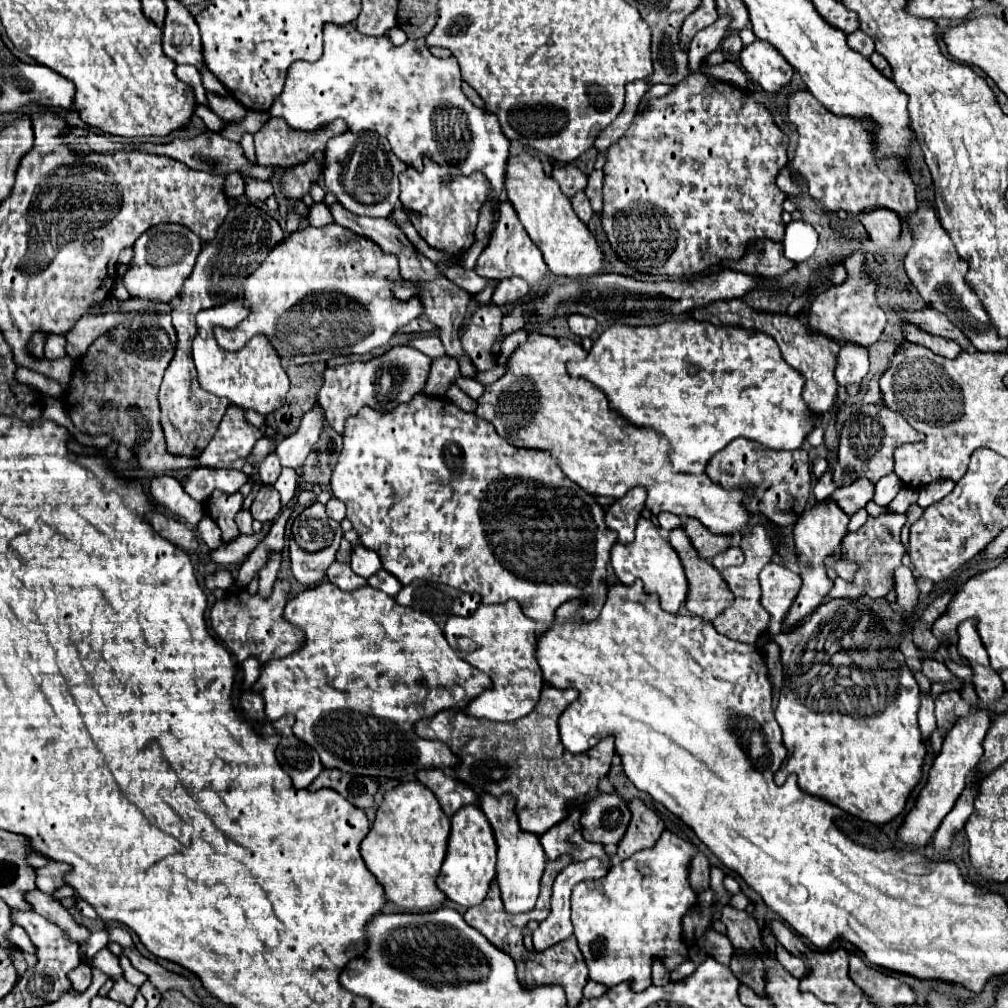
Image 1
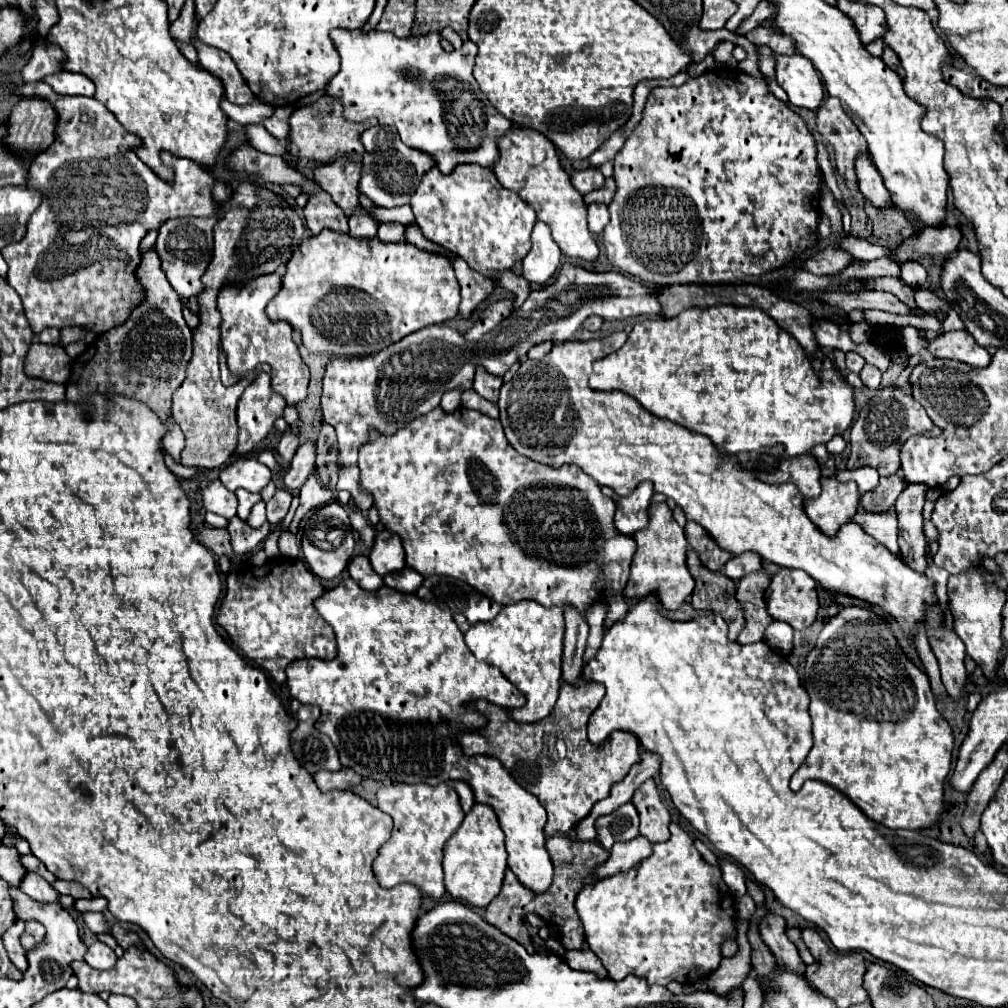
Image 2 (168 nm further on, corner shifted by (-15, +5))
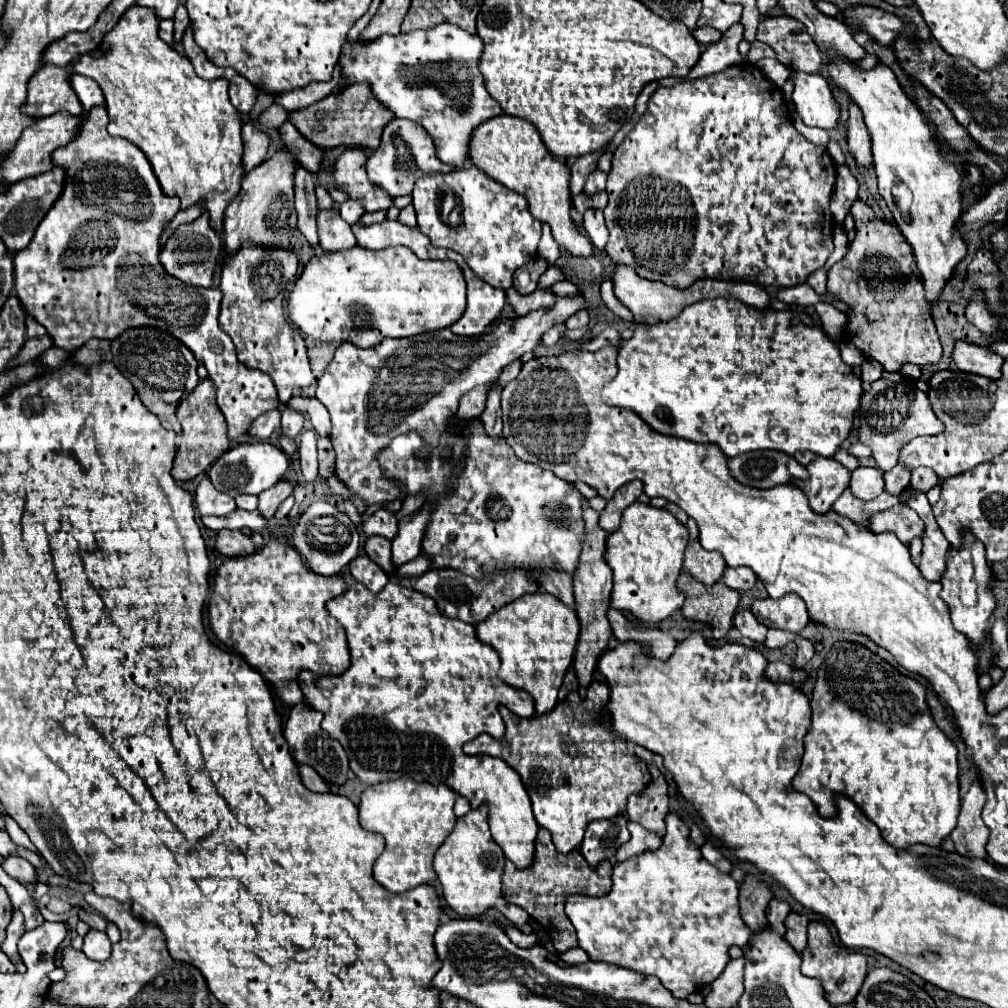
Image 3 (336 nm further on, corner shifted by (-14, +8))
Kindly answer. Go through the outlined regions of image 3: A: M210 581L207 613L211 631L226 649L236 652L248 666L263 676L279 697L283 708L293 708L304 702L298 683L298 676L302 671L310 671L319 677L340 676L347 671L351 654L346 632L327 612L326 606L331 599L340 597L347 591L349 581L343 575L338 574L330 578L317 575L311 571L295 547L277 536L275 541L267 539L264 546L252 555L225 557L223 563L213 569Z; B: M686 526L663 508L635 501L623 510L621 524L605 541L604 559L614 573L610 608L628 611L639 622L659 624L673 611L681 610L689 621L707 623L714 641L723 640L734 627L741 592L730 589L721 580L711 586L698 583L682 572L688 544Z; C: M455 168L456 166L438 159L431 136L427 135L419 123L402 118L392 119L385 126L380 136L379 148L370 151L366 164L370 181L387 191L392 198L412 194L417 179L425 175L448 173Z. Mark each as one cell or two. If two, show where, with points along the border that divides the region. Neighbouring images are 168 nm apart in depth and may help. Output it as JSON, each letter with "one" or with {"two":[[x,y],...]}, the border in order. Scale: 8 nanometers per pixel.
{"A":"one","B":{"two":[[682,572],[678,575],[675,582],[677,589],[683,596],[680,609]]},"C":"one"}

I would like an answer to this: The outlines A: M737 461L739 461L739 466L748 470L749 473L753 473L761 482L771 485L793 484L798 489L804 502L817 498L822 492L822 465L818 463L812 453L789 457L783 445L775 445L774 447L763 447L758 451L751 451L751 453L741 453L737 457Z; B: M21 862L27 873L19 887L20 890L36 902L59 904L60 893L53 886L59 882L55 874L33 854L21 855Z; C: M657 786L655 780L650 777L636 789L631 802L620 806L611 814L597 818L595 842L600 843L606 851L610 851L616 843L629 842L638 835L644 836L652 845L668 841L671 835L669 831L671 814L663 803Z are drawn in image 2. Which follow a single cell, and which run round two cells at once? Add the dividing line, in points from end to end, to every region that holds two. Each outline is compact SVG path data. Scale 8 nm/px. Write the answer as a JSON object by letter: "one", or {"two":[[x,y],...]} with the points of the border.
{"A":"one","B":{"two":[[27,872],[36,872],[53,884]]},"C":{"two":[[631,802],[637,810],[639,834]]}}

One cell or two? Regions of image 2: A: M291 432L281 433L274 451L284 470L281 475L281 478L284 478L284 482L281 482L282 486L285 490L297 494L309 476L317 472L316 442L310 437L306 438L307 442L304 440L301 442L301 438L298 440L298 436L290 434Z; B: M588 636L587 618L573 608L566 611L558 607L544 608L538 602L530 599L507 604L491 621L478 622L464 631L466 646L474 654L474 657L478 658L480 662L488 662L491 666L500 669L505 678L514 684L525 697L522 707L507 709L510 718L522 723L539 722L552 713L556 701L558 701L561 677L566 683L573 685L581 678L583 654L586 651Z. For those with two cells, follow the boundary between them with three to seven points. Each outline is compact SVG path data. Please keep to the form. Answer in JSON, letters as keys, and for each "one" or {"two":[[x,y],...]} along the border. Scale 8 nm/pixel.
{"A":{"two":[[301,442],[293,456],[284,470]]},"B":{"two":[[563,611],[564,630],[560,664],[561,676]]}}

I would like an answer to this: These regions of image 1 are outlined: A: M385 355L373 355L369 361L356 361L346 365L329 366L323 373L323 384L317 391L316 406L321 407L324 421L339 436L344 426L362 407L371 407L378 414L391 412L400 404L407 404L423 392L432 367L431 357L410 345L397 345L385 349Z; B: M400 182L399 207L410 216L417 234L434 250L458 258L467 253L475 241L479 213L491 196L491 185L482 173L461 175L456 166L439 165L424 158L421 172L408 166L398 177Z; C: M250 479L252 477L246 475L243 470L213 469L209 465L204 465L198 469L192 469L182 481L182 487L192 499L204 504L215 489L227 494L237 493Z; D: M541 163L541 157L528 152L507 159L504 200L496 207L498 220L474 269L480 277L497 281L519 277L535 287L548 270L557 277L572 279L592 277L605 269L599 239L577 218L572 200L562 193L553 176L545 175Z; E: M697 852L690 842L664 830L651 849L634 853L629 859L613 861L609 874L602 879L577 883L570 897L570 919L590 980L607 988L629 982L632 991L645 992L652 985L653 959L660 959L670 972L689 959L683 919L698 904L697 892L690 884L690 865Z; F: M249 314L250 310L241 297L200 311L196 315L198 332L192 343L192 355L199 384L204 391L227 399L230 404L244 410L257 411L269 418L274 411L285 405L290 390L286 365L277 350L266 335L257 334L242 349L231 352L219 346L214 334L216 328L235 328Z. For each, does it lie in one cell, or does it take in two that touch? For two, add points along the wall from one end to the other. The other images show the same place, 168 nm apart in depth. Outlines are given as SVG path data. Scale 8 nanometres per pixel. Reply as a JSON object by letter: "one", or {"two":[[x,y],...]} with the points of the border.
{"A":"one","B":"one","C":"one","D":{"two":[[503,200],[512,207],[530,240],[542,254],[542,259],[548,269]]},"E":"one","F":"one"}

